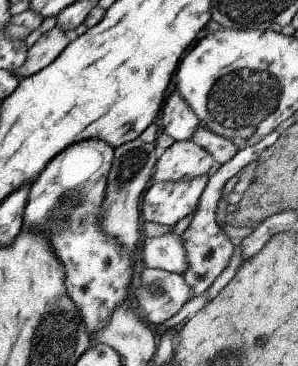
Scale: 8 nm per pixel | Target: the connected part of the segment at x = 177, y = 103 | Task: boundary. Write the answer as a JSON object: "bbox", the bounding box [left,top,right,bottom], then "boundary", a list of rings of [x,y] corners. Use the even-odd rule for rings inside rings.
{"bbox":[158,88,201,141],"boundary":[[[172,88],[166,96],[158,120],[159,126],[163,127],[163,132],[176,141],[191,141],[193,134],[201,125],[197,114],[181,98],[177,88]]]}

